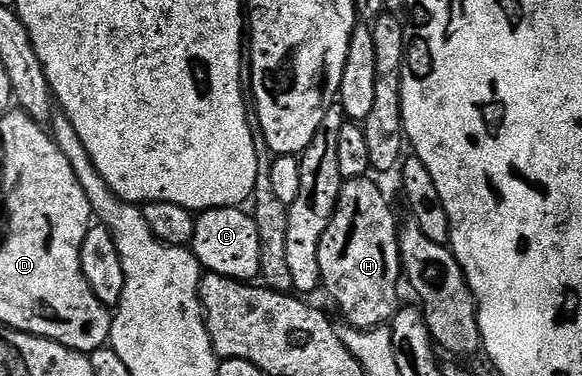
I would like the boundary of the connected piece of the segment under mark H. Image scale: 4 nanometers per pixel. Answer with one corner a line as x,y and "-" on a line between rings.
367,176
364,178
347,178
343,181
342,191
338,197
334,215
324,232
324,240
320,240
320,276
324,283
325,293
330,293
331,300
342,309
343,316
347,318
345,321
358,330
374,330
377,326
386,326
394,319
394,313
400,309
400,301
398,302
398,281
402,282
404,278
400,248
398,247
400,222
399,219
394,219
394,210
390,207
389,200
382,195
381,188
372,179
373,177

